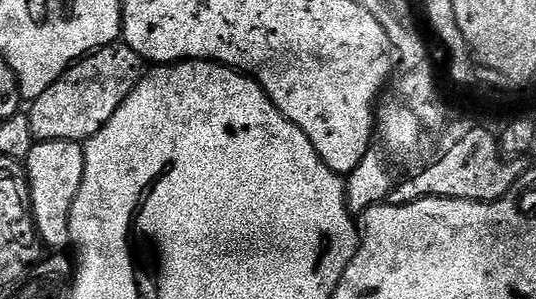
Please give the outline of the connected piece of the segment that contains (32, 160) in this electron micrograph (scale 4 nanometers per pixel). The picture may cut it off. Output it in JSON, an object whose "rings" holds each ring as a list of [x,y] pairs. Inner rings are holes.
{"rings":[[[71,141],[34,142],[28,159],[23,163],[29,181],[29,205],[40,242],[57,253],[70,250],[71,209],[79,193],[79,185],[85,176],[85,149],[80,143]]]}

